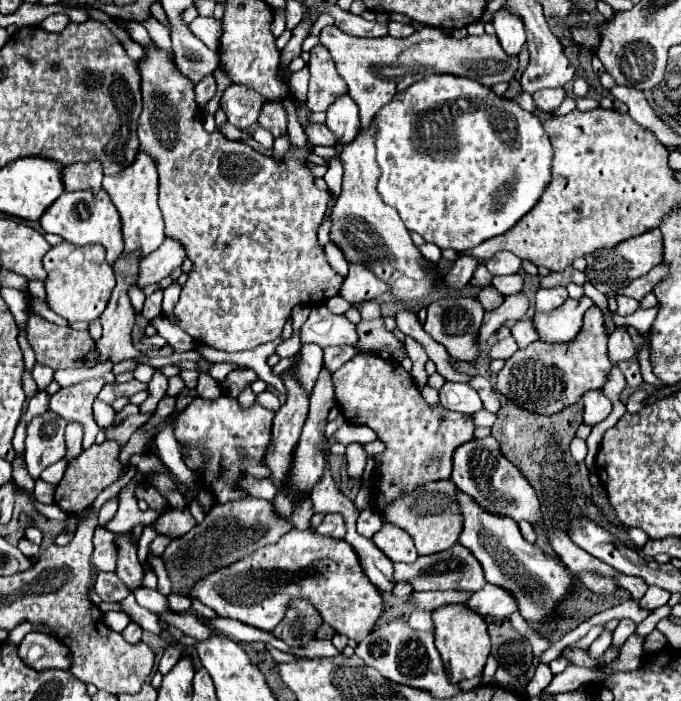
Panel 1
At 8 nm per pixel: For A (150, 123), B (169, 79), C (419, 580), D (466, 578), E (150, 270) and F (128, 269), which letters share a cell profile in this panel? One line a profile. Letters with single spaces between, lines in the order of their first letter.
A B
C D
E
F

